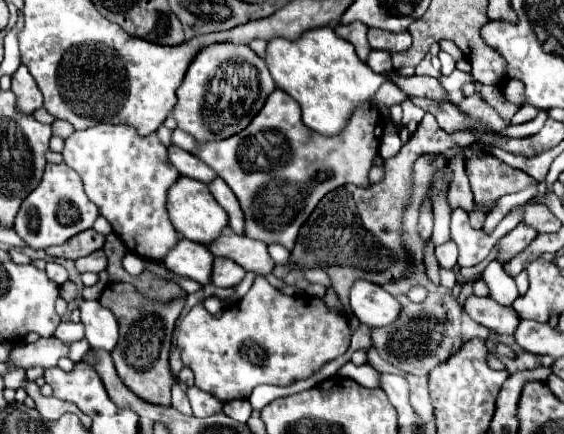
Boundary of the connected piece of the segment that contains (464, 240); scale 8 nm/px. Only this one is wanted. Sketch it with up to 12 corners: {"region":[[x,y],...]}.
{"region":[[465,210],[451,212],[451,238],[459,266],[479,264],[493,244],[519,224],[509,212],[493,234],[473,230]]}

